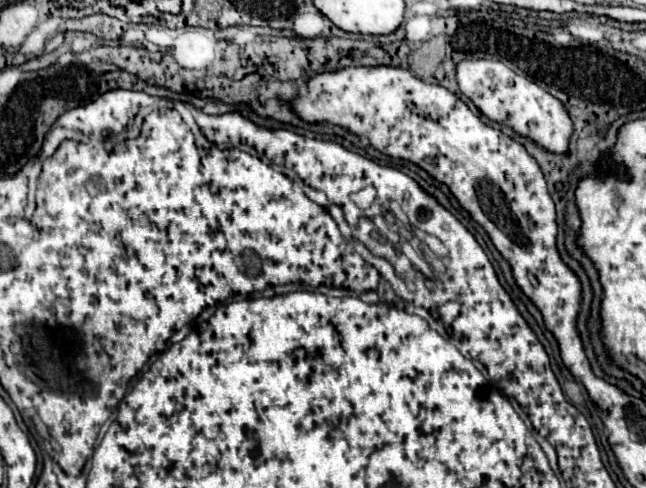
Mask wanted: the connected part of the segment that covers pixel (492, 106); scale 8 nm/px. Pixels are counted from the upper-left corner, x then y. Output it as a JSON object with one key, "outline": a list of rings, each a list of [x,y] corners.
{"outline":[[[462,60],[456,68],[456,80],[464,96],[468,96],[478,110],[494,122],[508,124],[518,134],[530,136],[536,144],[550,152],[566,152],[572,134],[572,120],[564,104],[542,90],[538,84],[518,76],[502,62],[494,60]]]}

